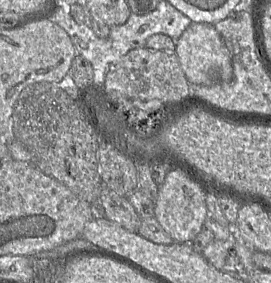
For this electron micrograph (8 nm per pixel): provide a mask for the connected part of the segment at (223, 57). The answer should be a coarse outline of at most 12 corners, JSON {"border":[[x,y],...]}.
{"border":[[192,22],[175,53],[190,84],[233,77],[214,24]]}

